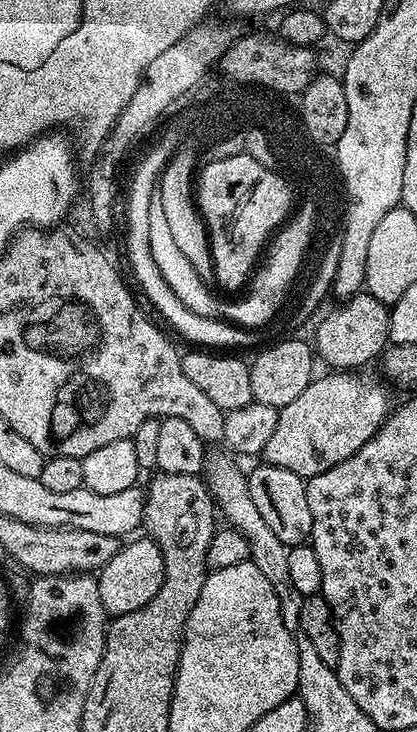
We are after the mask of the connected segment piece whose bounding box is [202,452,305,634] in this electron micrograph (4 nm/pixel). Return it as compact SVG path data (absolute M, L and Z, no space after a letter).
M211 453L210 458L205 459L202 479L208 486L208 493L212 495L216 501L216 506L221 517L224 516L231 527L236 528L246 538L248 543L248 555L254 566L258 566L258 570L262 570L262 575L270 581L270 586L274 586L274 594L278 594L278 610L282 610L282 622L286 622L286 630L290 630L293 634L300 632L300 611L302 610L302 602L305 596L298 594L297 588L294 587L294 581L290 579L290 558L288 557L289 545L286 545L274 535L274 530L270 530L270 526L266 526L266 522L262 522L262 514L258 514L258 506L254 506L248 493L248 478L245 469L240 469L234 461L222 453Z

